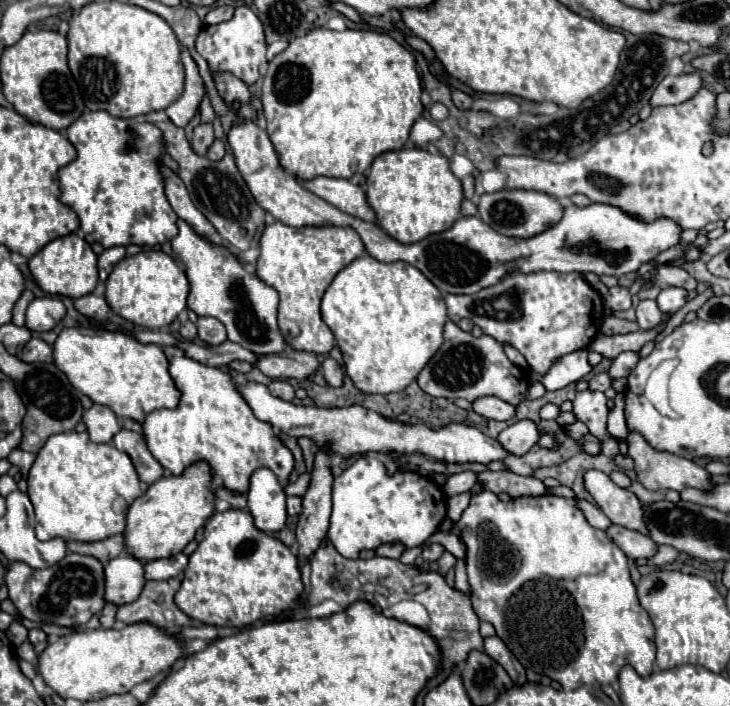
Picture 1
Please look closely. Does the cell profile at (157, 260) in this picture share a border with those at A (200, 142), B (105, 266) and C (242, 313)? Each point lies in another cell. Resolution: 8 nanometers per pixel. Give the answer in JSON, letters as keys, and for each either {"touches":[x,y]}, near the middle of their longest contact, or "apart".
{"A":"apart","B":{"touches":[112,270]},"C":{"touches":[186,277]}}

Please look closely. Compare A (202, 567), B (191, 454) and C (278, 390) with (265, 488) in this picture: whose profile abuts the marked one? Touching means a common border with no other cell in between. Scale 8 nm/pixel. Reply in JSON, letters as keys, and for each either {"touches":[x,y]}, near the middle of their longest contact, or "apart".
{"A":{"touches":[256,526]},"B":{"touches":[271,470]},"C":"apart"}

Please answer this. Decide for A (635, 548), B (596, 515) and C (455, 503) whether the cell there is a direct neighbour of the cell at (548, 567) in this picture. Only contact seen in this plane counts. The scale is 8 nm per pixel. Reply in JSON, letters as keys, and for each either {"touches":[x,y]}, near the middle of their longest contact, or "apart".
{"A":{"touches":[615,544]},"B":{"touches":[585,517]},"C":{"touches":[465,509]}}

